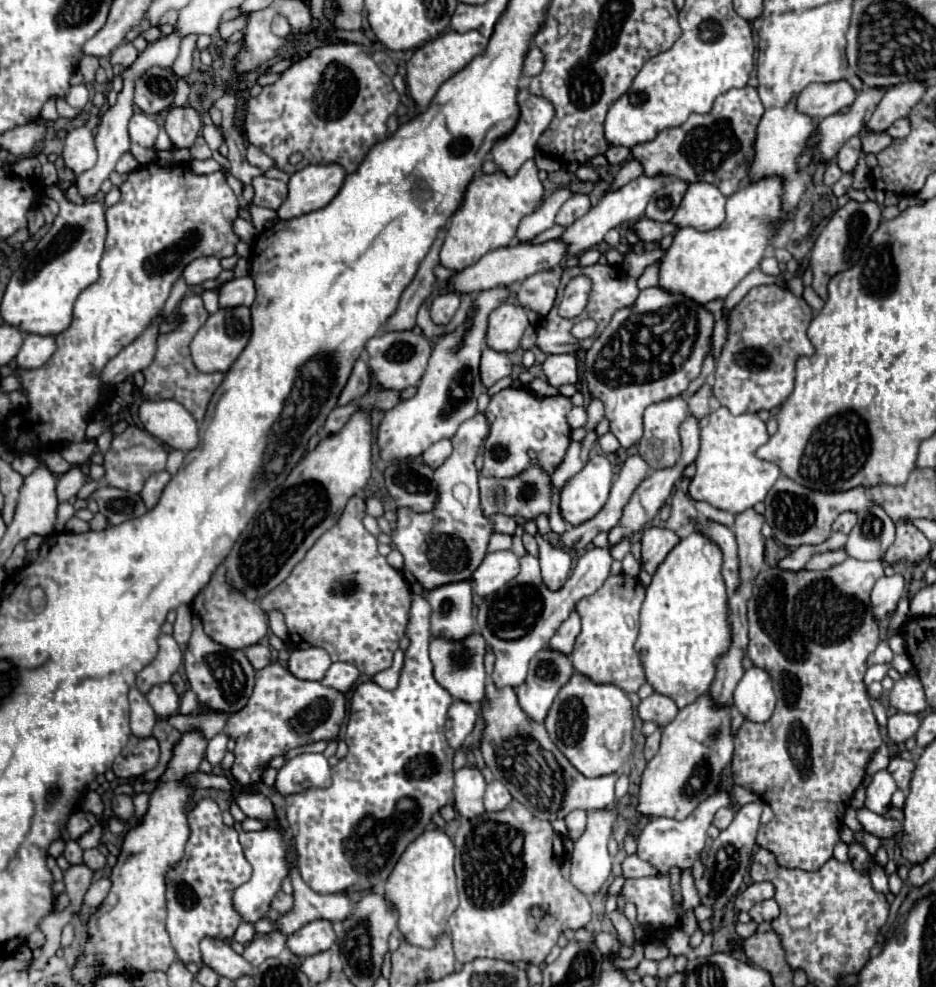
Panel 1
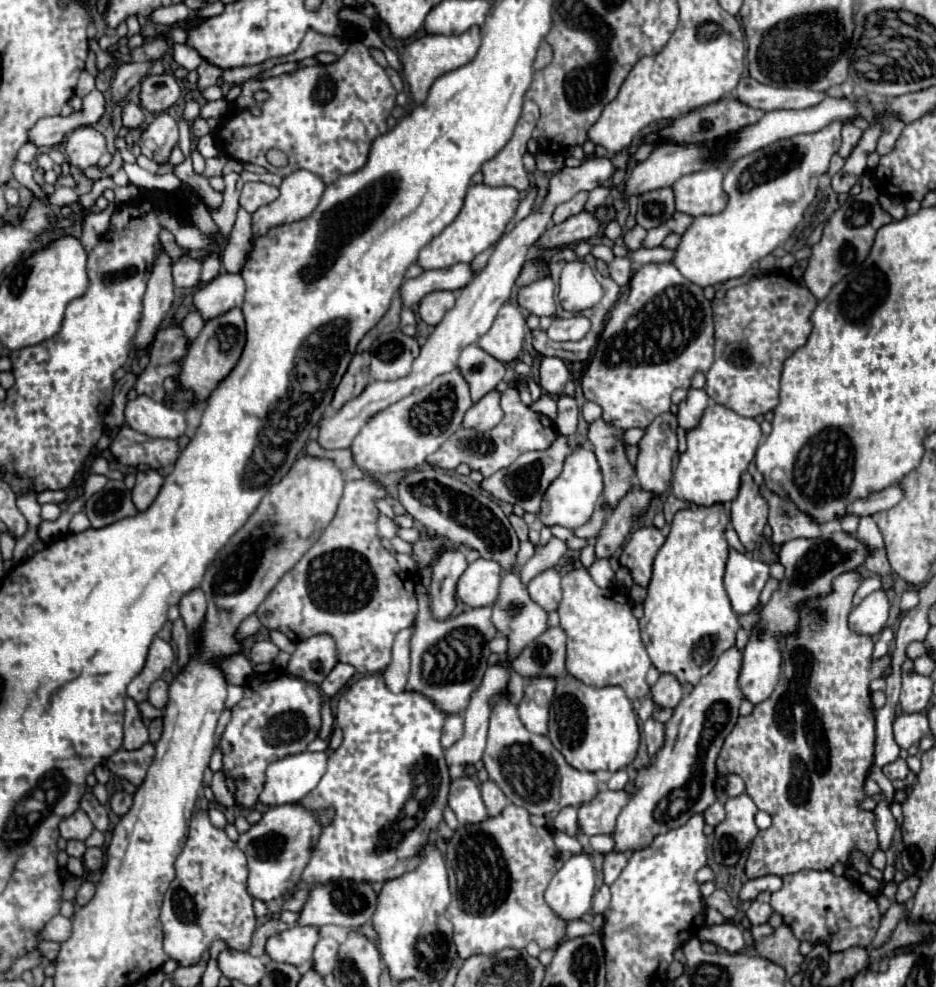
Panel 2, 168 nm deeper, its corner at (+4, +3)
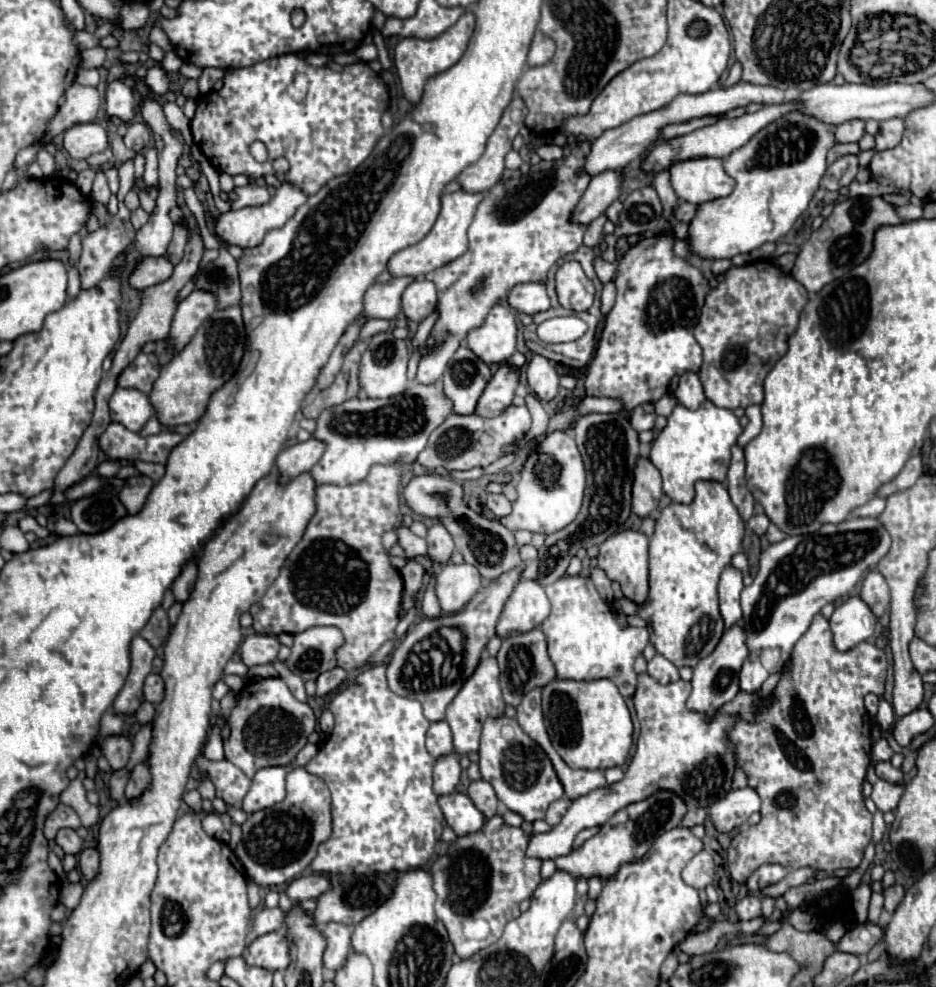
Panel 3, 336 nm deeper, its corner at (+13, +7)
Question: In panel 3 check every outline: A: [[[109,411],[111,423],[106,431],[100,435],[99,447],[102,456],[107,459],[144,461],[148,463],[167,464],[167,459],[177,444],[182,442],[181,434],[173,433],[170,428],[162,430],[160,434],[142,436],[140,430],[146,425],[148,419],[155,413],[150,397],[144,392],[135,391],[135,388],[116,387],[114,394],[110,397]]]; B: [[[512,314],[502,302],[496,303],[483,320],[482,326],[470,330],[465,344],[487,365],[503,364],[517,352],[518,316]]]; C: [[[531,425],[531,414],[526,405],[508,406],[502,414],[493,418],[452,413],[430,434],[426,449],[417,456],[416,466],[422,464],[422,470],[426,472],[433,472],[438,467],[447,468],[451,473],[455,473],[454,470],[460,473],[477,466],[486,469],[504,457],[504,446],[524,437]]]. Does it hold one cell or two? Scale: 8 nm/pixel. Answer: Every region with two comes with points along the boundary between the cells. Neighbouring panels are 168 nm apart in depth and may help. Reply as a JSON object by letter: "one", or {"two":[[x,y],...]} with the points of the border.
{"A":{"two":[[111,421],[121,423],[138,433]]},"B":"one","C":"one"}

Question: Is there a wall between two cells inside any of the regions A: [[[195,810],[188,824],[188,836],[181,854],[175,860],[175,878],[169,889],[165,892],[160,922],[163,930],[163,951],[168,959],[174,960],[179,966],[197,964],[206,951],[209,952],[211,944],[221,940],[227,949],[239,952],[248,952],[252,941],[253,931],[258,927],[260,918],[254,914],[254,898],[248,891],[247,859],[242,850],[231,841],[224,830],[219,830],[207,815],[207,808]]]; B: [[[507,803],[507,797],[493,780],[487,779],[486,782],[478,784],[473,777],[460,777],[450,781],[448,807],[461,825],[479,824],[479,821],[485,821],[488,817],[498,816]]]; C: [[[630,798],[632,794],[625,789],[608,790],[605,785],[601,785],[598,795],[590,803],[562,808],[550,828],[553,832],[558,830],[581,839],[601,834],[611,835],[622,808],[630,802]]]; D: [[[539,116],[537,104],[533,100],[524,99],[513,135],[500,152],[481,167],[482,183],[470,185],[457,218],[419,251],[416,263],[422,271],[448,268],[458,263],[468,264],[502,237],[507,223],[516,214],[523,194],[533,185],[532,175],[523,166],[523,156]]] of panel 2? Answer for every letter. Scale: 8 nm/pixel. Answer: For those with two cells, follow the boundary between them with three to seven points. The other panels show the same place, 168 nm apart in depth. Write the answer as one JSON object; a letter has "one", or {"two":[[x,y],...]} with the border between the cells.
{"A":"one","B":{"two":[[479,784],[482,802],[489,816]]},"C":{"two":[[576,807],[576,820],[580,837]]},"D":{"two":[[481,183],[489,186],[508,185],[514,187],[522,194]]}}

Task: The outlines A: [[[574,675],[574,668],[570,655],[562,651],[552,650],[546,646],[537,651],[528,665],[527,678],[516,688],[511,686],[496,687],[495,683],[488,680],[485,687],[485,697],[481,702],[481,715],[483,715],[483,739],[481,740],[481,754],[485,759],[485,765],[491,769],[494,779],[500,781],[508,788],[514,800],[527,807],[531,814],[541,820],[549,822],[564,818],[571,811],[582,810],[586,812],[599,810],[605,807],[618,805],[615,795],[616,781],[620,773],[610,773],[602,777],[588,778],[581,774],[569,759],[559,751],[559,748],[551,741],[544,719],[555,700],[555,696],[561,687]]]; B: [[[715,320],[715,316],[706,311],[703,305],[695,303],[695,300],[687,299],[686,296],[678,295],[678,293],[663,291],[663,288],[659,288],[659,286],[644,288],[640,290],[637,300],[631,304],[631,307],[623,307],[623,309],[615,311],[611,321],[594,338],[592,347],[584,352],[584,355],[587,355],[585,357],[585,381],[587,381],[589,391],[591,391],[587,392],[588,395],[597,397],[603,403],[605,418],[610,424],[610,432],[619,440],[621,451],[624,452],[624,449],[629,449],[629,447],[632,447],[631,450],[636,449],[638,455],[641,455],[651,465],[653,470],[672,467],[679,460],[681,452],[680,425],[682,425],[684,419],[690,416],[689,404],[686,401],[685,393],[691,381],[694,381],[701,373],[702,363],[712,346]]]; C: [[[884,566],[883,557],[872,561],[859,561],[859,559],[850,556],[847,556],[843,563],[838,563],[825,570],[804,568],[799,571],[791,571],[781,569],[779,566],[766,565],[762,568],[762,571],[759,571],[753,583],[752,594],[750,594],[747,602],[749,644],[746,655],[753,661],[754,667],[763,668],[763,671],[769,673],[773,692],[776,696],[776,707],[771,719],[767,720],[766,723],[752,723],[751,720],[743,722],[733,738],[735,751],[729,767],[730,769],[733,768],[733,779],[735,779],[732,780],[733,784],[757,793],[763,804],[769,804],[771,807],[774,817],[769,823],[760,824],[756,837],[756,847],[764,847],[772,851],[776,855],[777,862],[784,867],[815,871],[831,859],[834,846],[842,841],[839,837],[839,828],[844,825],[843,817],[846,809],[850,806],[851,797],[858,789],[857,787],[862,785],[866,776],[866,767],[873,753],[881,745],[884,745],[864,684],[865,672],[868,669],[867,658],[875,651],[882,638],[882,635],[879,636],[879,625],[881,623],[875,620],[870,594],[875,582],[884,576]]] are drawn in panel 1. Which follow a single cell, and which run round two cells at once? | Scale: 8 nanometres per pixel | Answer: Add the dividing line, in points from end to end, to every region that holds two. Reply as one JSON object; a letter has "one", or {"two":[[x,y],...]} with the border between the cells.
{"A":{"two":[[515,688],[520,708],[529,717],[543,723]]},"B":{"two":[[684,394],[675,394],[659,400],[645,409],[643,433],[635,448]]},"C":"one"}

